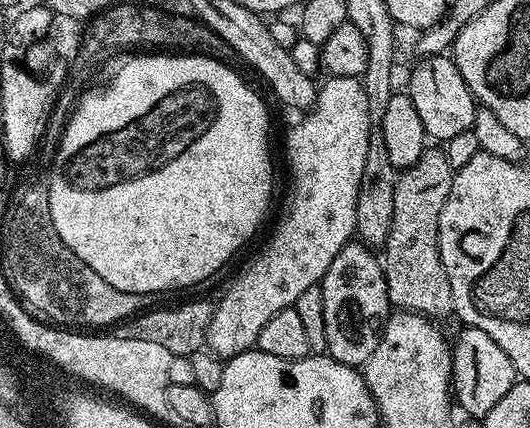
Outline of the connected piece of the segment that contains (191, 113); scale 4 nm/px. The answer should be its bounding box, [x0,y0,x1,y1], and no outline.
[45,55,271,295]

